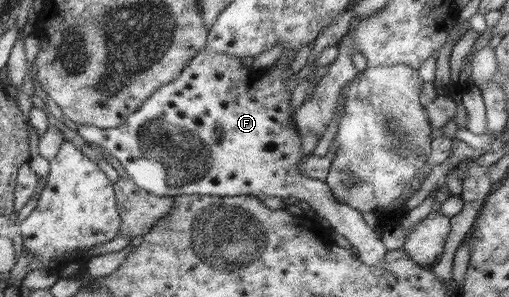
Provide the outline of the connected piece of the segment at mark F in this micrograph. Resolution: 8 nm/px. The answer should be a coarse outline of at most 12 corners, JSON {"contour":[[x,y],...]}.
{"contour":[[202,50],[119,126],[156,196],[291,196],[376,275],[361,213],[302,176],[285,76]]}

